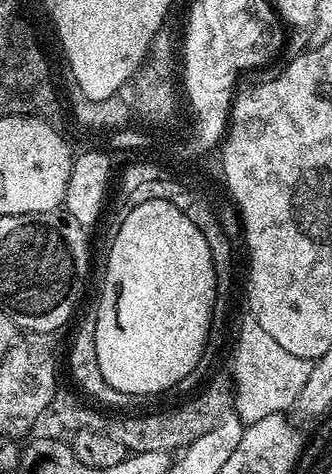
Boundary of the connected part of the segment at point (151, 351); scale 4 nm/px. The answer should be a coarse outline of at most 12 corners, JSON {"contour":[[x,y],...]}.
{"contour":[[167,197],[113,234],[97,358],[133,397],[203,359],[209,260]]}

